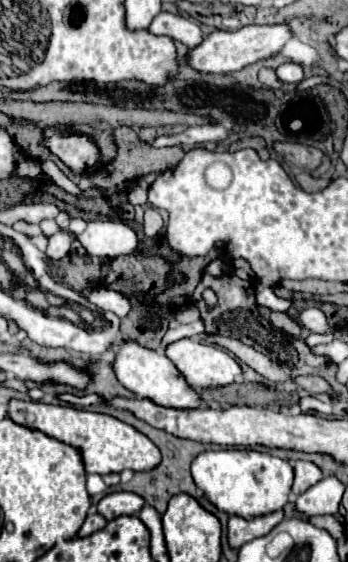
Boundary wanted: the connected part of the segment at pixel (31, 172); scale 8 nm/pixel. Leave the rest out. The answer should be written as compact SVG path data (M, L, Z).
M26 159L26 161L18 163L18 165L16 165L16 173L18 173L20 177L42 177L46 183L50 183L50 179L42 173L40 163L38 163L38 161L32 161L32 159Z

